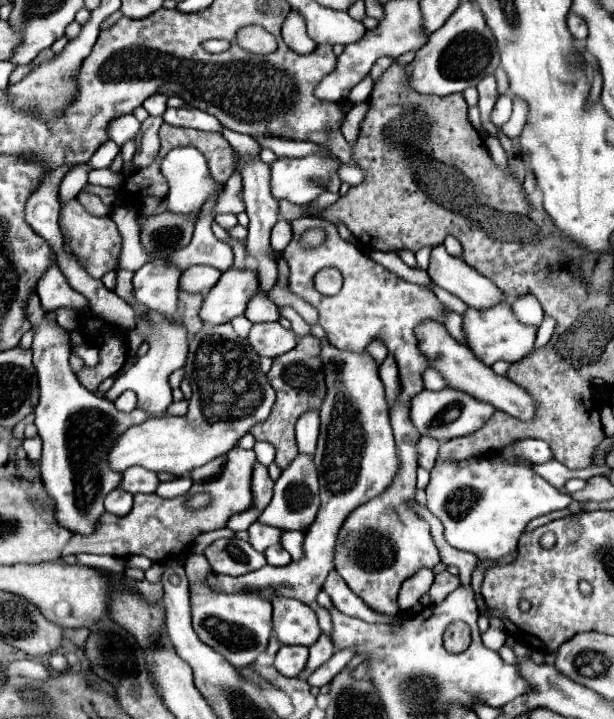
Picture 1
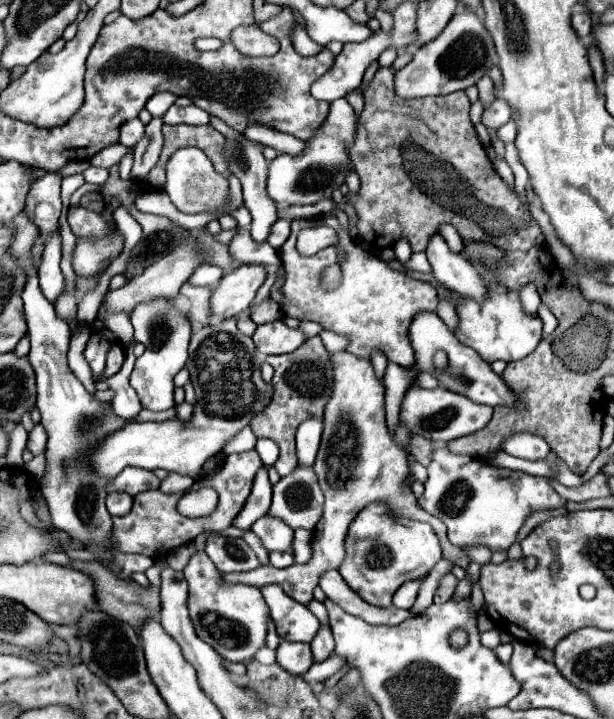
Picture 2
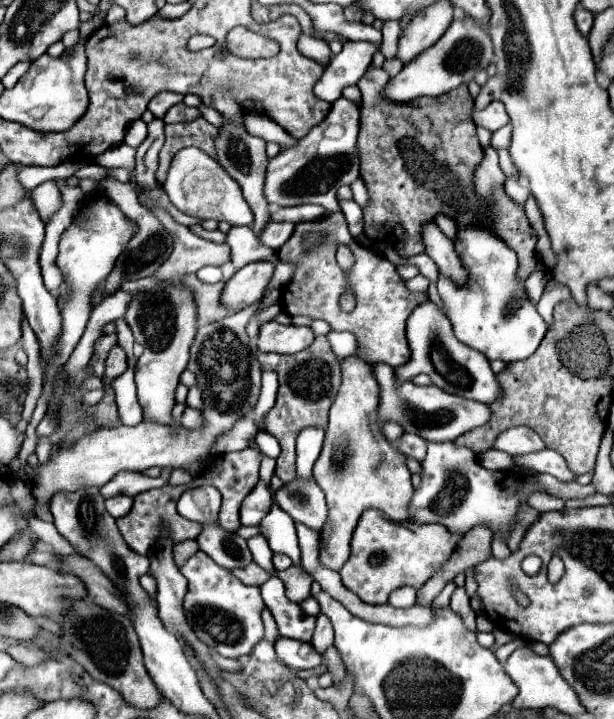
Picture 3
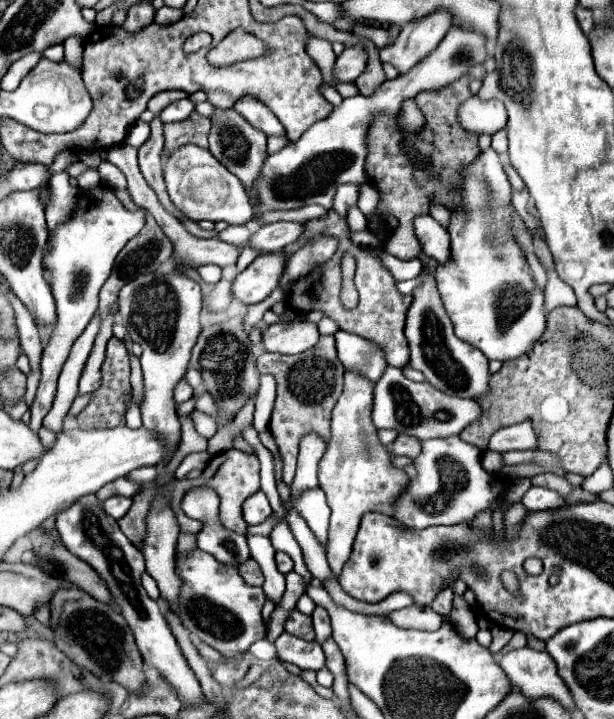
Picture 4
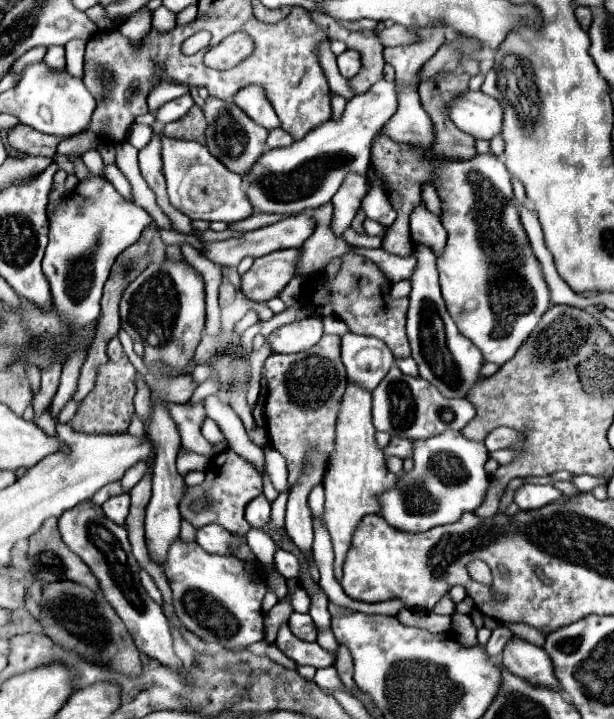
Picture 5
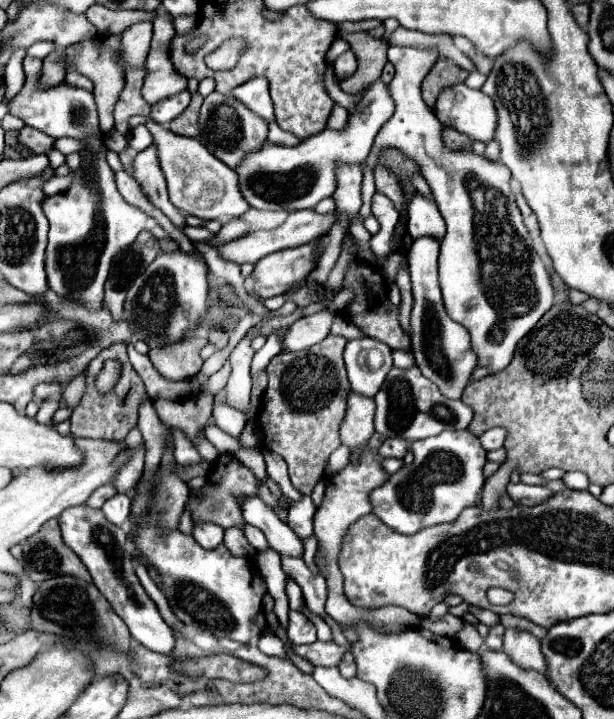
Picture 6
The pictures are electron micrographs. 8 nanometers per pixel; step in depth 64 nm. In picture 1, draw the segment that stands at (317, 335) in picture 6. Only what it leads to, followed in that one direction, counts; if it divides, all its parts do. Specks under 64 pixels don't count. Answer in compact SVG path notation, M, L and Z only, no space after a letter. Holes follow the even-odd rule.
M278 322L254 324L246 340L260 356L270 358L286 354L296 346L296 334L292 330L284 330Z

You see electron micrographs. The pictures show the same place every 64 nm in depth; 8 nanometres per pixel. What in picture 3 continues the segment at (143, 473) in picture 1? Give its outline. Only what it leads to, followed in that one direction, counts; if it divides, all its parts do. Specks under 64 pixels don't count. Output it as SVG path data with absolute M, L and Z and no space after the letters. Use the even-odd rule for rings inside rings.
M164 470L160 478L150 478L142 472L120 472L116 478L112 478L108 484L104 484L100 488L102 496L110 498L110 496L116 496L116 494L126 494L126 496L136 496L140 492L146 492L146 490L152 490L152 488L160 488L166 484L168 480L168 474L170 470Z

